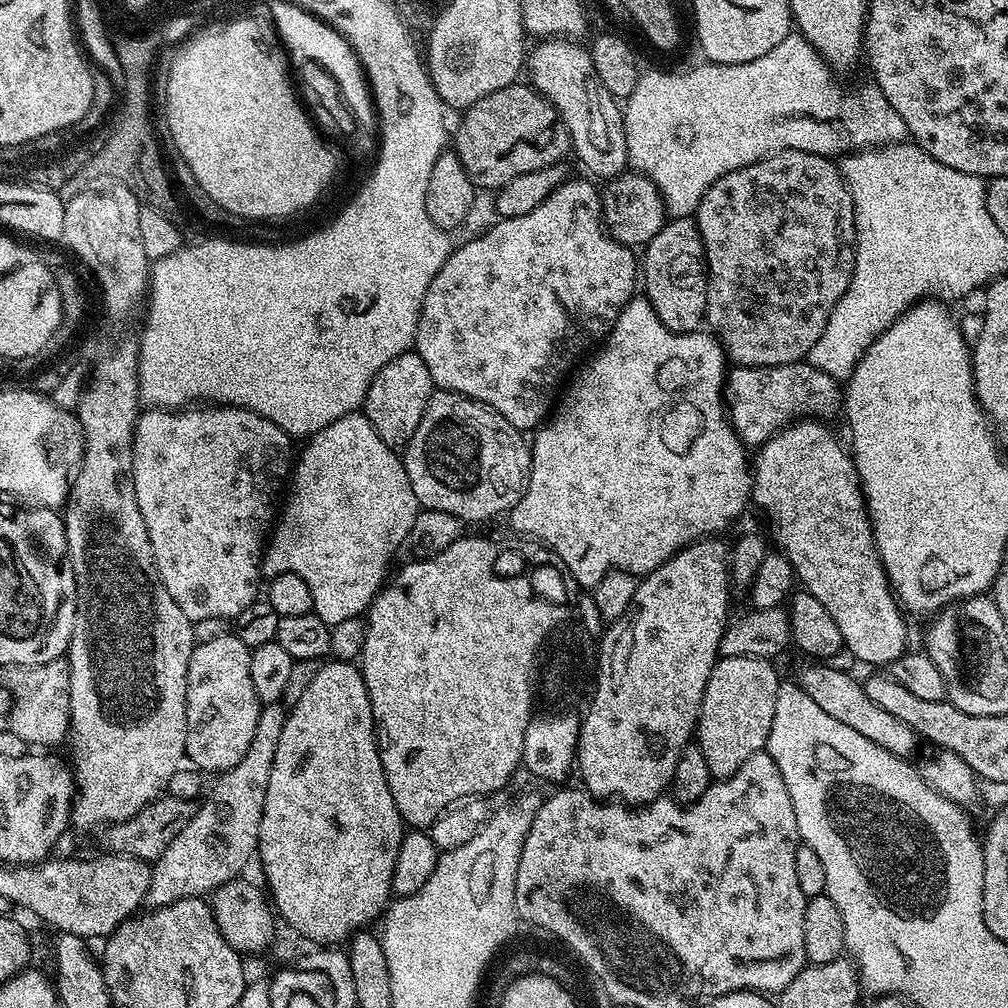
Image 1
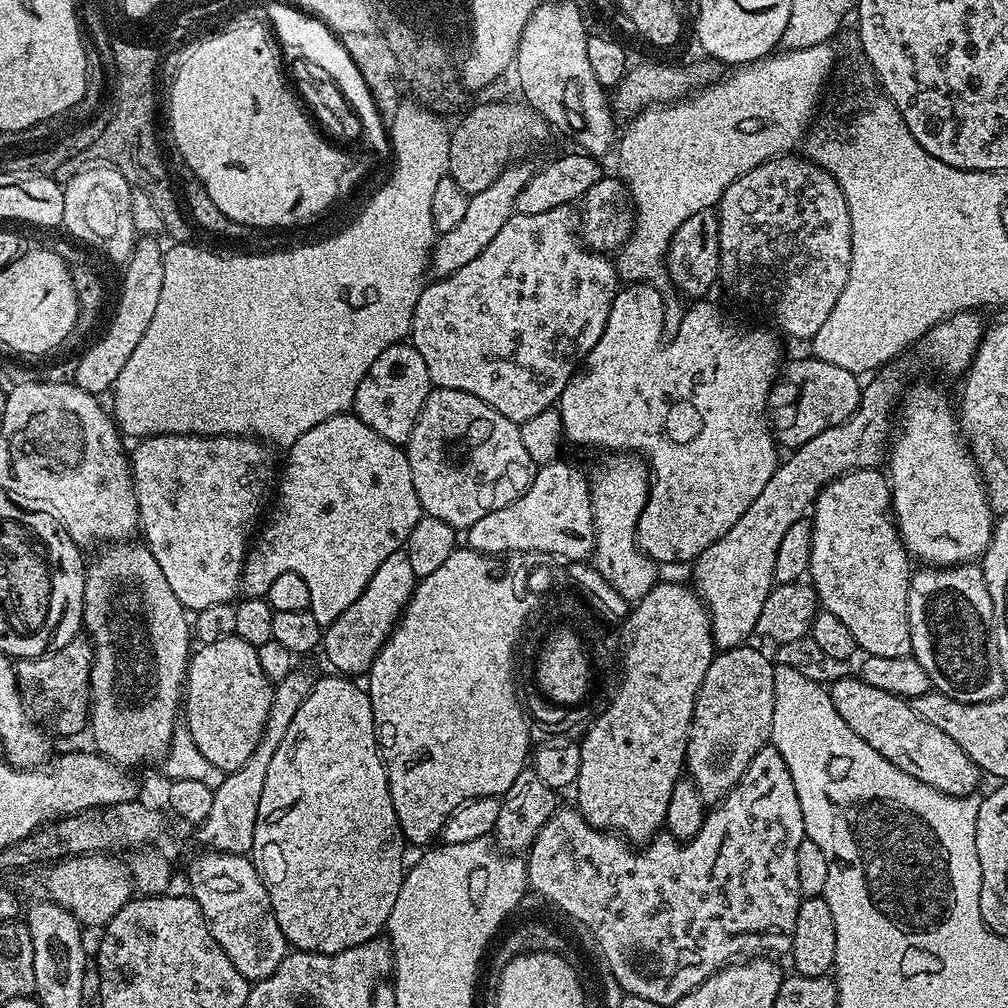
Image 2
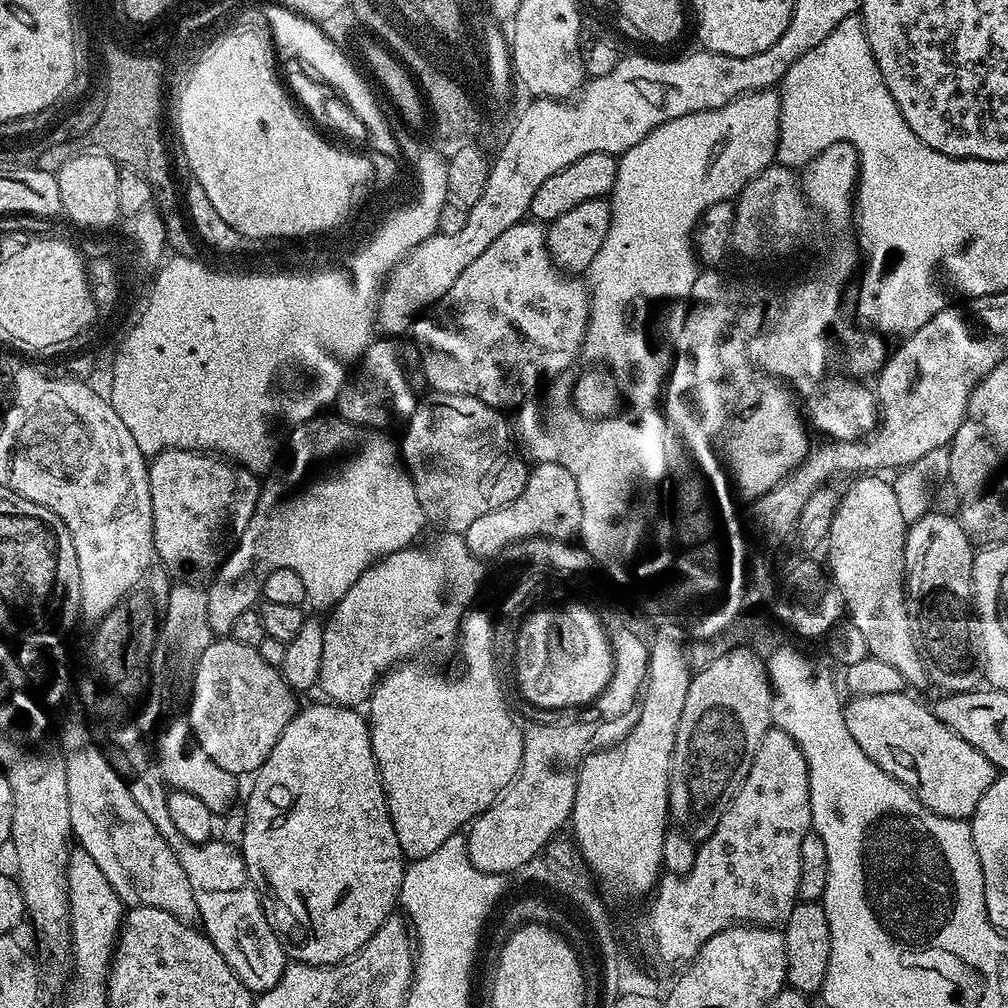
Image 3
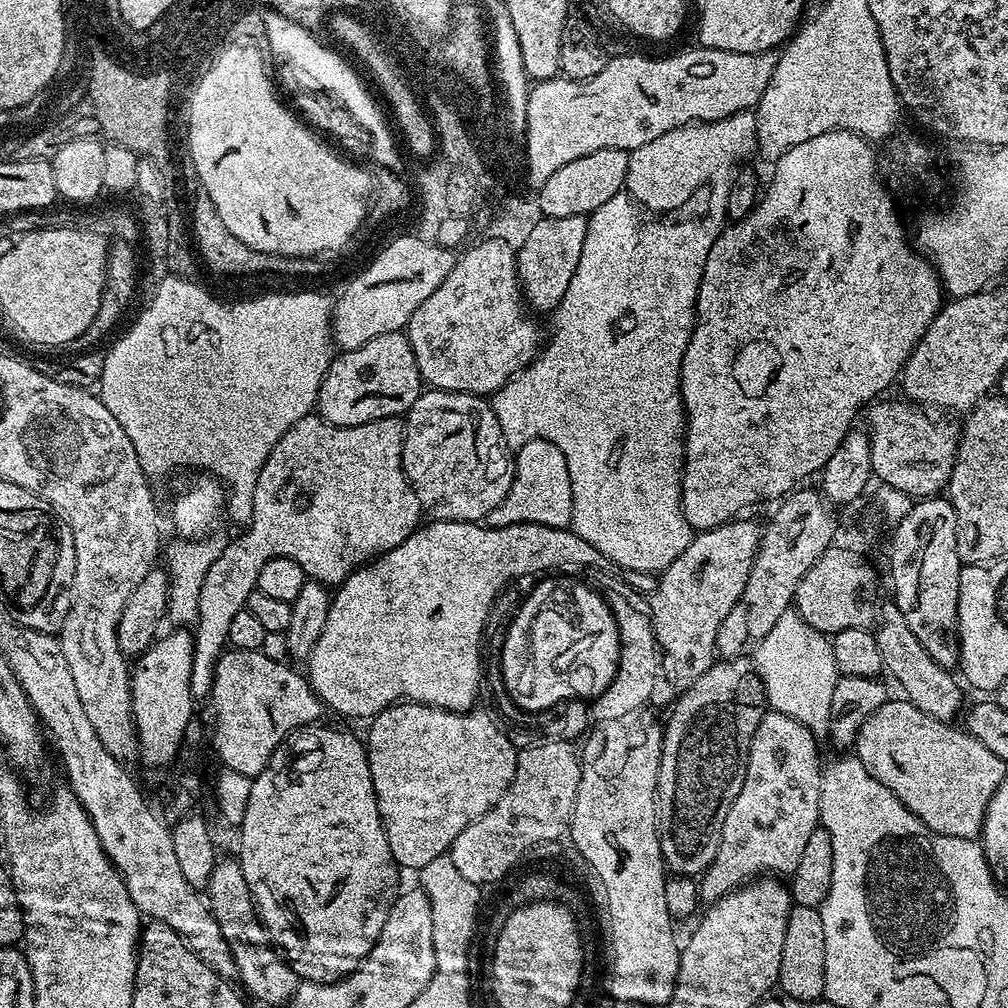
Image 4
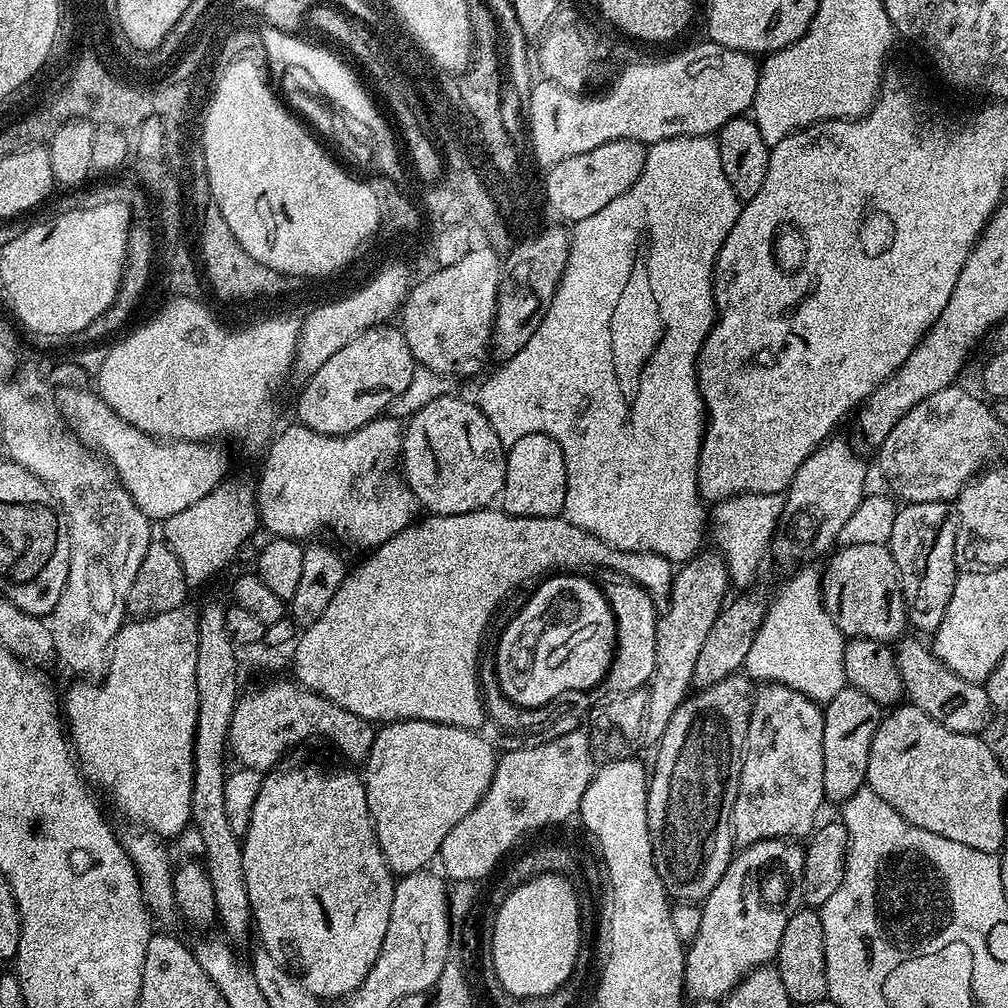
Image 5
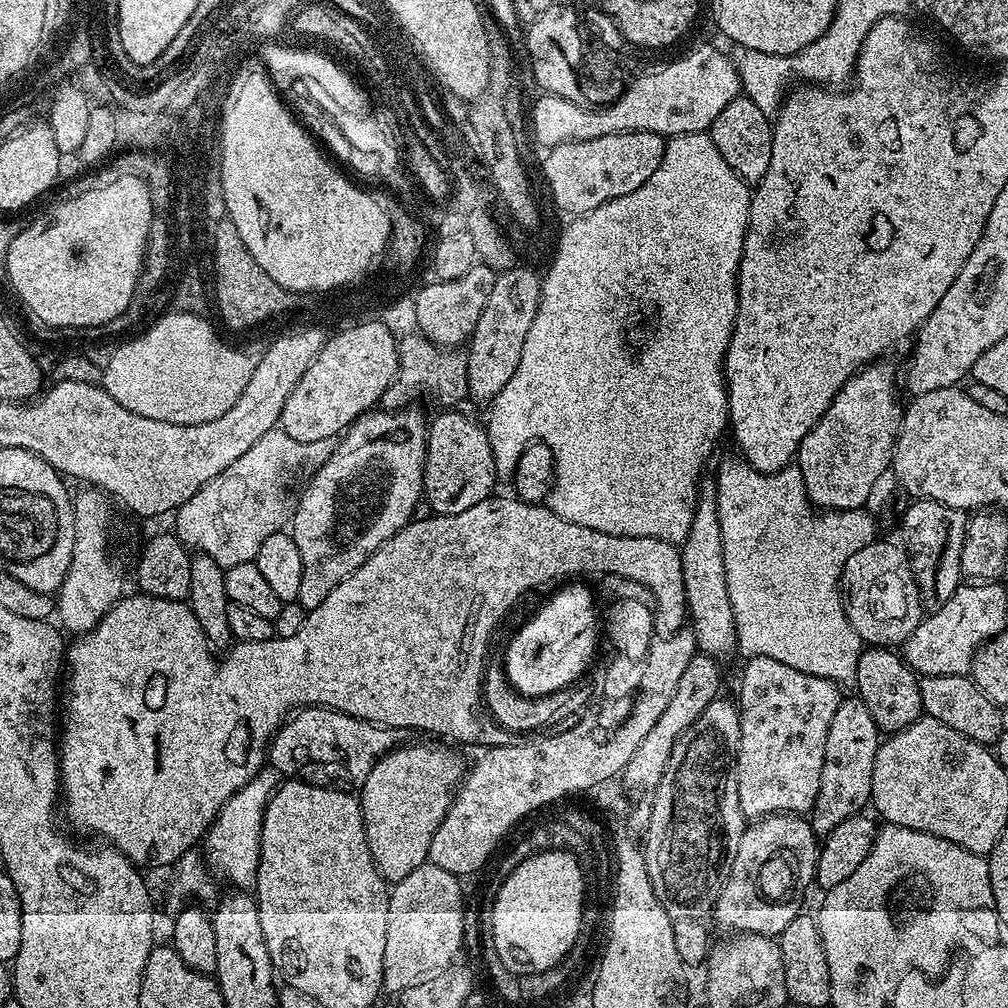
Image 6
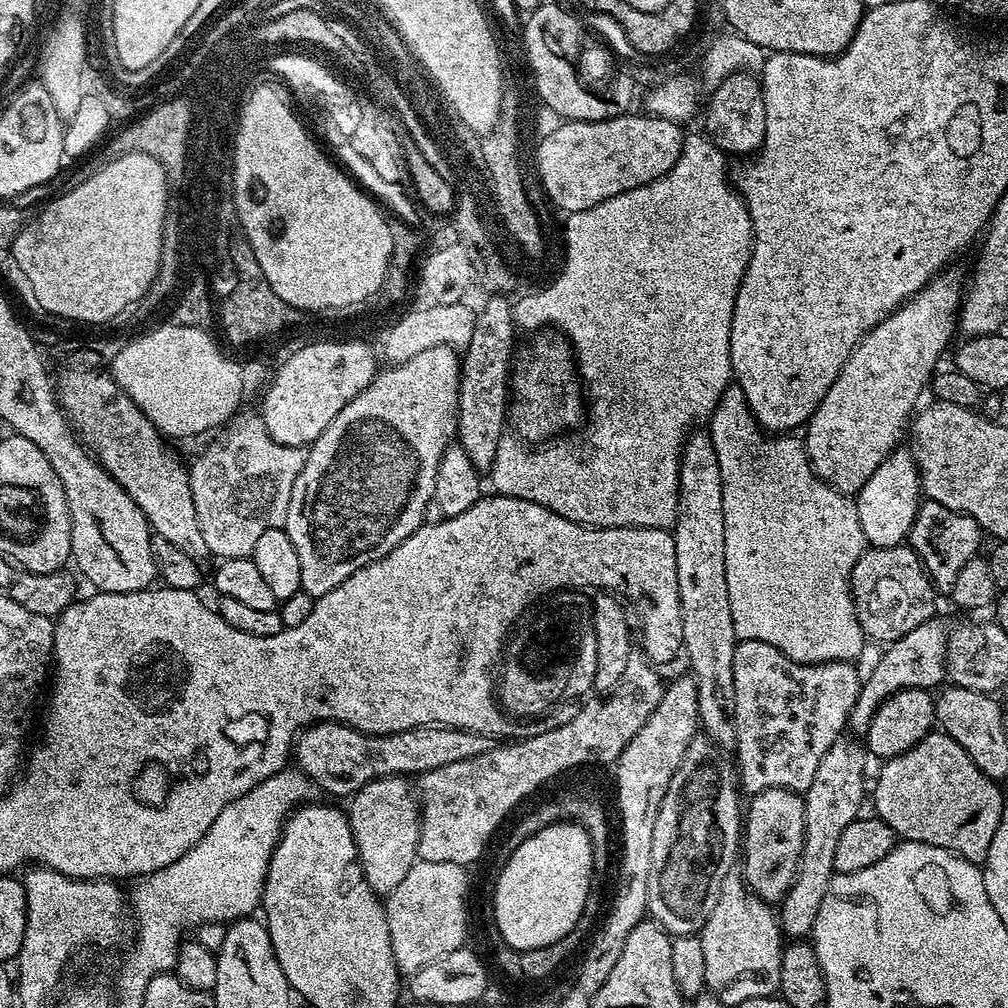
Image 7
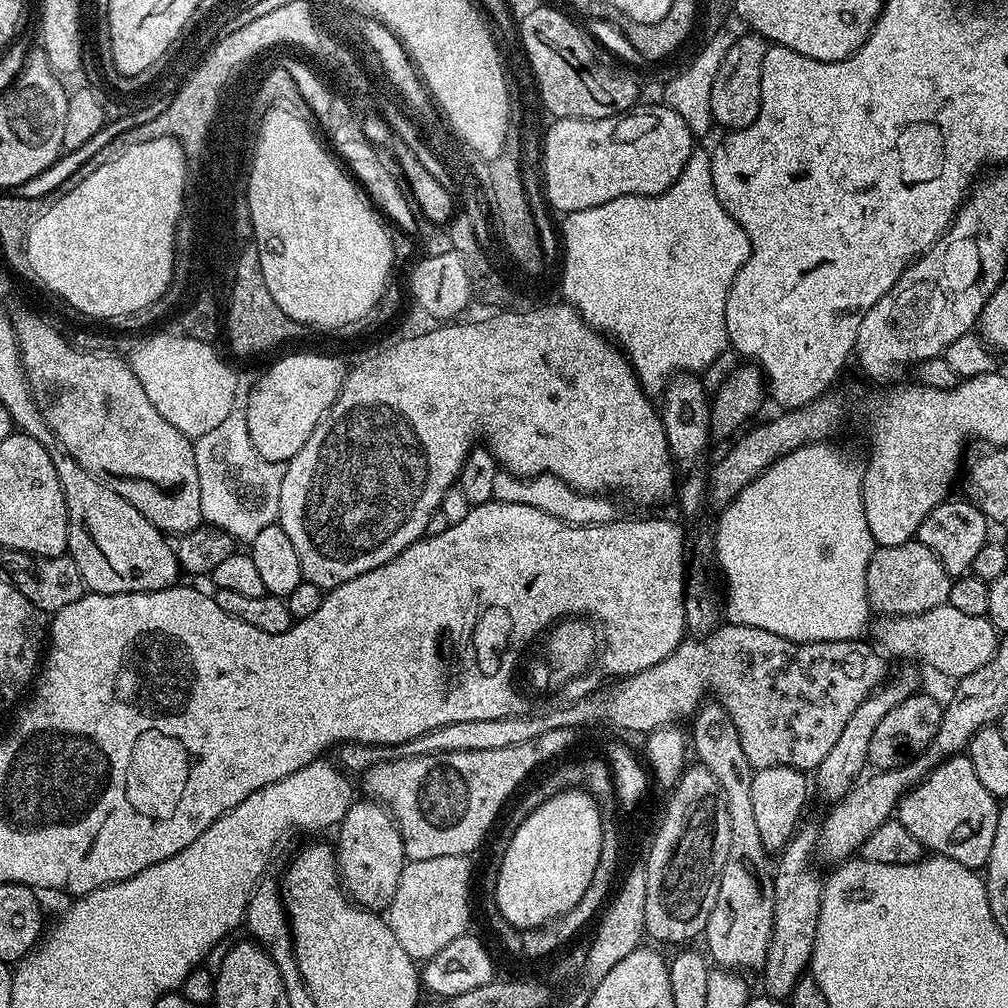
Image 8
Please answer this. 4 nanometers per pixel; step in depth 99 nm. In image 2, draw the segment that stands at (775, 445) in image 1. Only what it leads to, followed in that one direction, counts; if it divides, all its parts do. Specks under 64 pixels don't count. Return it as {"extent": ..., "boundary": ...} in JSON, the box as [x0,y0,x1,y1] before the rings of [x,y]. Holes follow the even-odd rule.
{"extent":[808,468,912,658],"boundary":[[[857,468],[832,480],[818,493],[810,512],[812,545],[808,576],[816,591],[819,607],[842,618],[846,630],[854,634],[861,653],[882,658],[912,655],[910,626],[908,625],[908,581],[910,557],[900,540],[900,532],[892,510],[892,489],[883,471],[875,468]]]}

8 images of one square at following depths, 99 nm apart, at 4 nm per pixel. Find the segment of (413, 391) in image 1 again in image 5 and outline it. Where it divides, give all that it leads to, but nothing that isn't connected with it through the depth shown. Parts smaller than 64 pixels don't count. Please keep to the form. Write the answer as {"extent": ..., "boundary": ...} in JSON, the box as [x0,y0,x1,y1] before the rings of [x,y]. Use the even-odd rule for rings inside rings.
{"extent":[296,326,418,436],"boundary":[[[377,326],[367,328],[354,342],[346,342],[338,354],[326,358],[322,366],[313,376],[303,381],[304,389],[300,392],[300,401],[296,404],[299,423],[310,430],[318,430],[318,434],[327,436],[345,436],[358,430],[363,424],[375,420],[377,416],[387,413],[388,408],[412,384],[412,375],[418,372],[416,359],[410,354],[410,346],[406,346],[406,338],[399,327]]]}

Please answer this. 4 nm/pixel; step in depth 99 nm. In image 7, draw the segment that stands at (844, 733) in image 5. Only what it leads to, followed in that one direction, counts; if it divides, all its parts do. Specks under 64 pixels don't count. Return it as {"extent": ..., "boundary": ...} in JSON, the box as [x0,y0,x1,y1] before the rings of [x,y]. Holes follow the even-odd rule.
{"extent":[778,736,866,938],"boundary":[[[843,736],[837,739],[826,752],[814,774],[814,782],[810,782],[804,798],[804,853],[800,859],[800,869],[796,872],[796,880],[792,888],[778,904],[778,919],[783,935],[788,938],[804,938],[811,933],[818,910],[822,906],[822,898],[830,886],[836,872],[834,866],[834,849],[838,846],[838,838],[842,838],[842,830],[850,826],[861,815],[860,807],[864,804],[864,770],[866,768],[865,749],[855,739]]]}

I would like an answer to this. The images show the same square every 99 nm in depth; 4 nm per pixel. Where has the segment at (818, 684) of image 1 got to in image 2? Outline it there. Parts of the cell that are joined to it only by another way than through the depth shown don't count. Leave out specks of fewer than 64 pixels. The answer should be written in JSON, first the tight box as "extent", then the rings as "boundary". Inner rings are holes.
{"extent":[830,680,982,796],"boundary":[[[836,680],[830,684],[834,710],[842,714],[842,722],[866,742],[874,746],[886,762],[894,762],[898,770],[906,770],[910,778],[926,782],[934,790],[947,796],[971,796],[977,791],[982,773],[979,766],[952,738],[942,734],[938,726],[930,726],[913,709],[911,703],[901,696],[870,686],[864,680]]]}

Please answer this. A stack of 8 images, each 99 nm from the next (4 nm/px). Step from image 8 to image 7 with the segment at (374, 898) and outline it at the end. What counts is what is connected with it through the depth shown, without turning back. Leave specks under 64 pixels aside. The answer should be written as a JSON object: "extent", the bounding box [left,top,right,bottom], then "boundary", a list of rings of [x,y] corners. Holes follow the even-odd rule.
{"extent":[346,776,421,898],"boundary":[[[403,776],[372,780],[362,790],[353,792],[346,804],[350,830],[358,850],[362,874],[377,896],[384,898],[402,883],[416,865],[420,841],[421,805],[417,793]]]}

